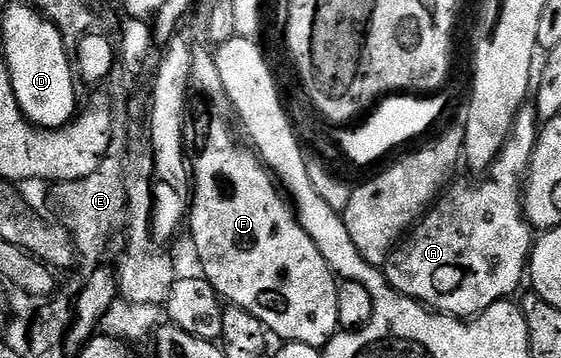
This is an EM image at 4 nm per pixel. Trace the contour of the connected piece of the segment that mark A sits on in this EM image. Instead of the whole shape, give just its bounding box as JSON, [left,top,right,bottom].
[382,104,538,320]

